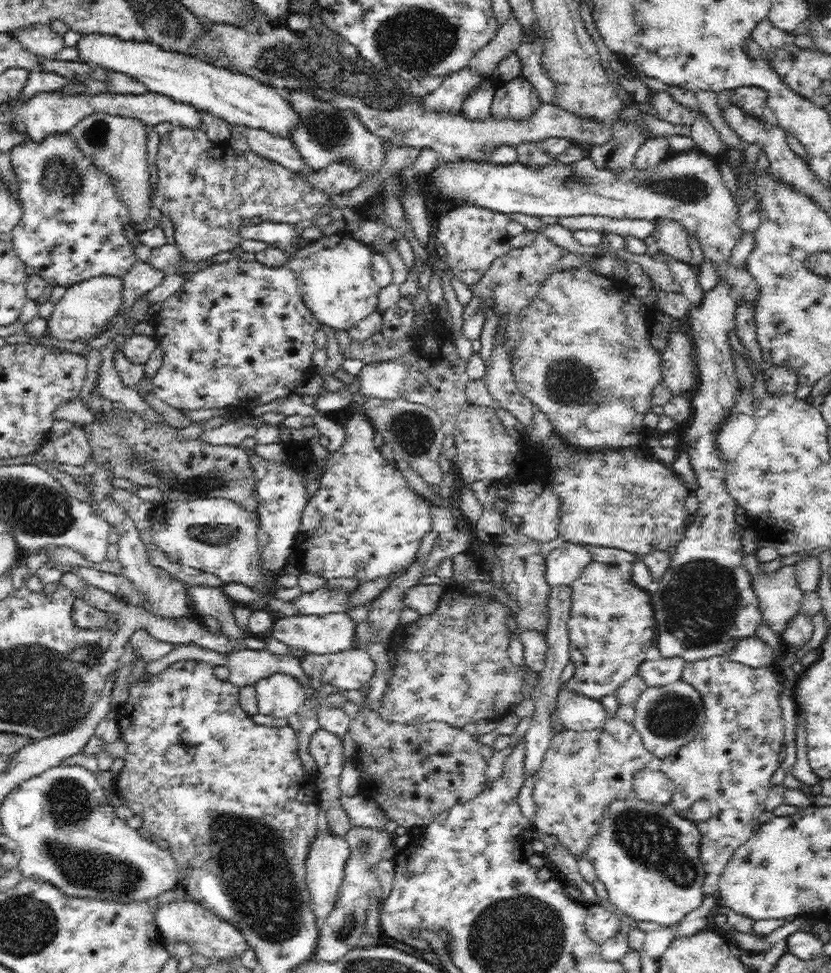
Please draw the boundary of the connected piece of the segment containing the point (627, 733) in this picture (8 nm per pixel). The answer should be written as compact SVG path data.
M607 714L596 728L590 730L563 728L554 735L540 768L535 772L538 782L532 796L536 803L536 830L552 834L564 849L576 857L576 860L586 858L592 841L602 830L604 813L608 812L614 803L632 796L635 774L643 768L654 766L657 761L655 754L644 746L641 734L633 723L620 720L616 715Z

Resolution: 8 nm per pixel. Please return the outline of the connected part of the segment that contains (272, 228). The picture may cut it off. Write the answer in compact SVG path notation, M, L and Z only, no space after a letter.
M264 221L257 225L244 224L241 230L243 238L262 240L268 246L274 246L284 253L284 265L288 264L306 241L298 232L295 224L287 222Z

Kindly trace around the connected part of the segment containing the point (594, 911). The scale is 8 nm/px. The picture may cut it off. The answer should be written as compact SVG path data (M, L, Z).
M598 905L587 906L584 916L584 930L586 935L598 946L604 944L606 939L616 930L619 930L619 920L614 914L609 913L604 907Z

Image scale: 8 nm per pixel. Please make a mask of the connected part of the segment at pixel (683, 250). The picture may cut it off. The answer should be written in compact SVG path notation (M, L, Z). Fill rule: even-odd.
M660 219L653 236L657 240L659 250L690 265L690 260L692 260L690 235L682 224L675 220Z

